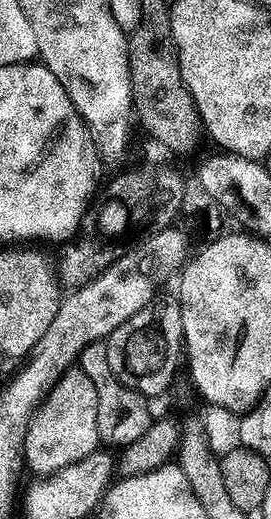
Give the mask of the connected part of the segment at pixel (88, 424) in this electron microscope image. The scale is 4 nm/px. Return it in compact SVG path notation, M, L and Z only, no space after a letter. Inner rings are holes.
M80 369L63 372L29 420L23 440L24 466L26 463L34 471L34 476L46 477L98 450L101 443L98 417L99 397L95 397L95 385L91 385L91 377L87 377L87 373Z

